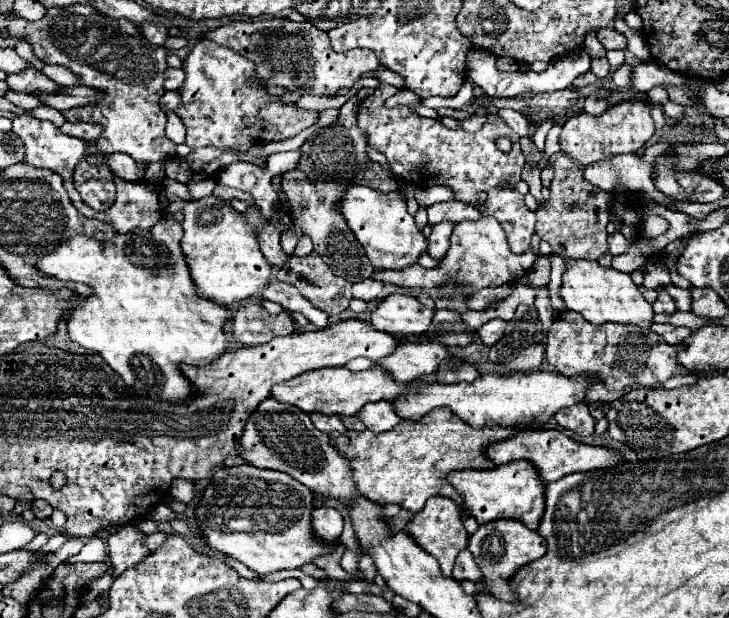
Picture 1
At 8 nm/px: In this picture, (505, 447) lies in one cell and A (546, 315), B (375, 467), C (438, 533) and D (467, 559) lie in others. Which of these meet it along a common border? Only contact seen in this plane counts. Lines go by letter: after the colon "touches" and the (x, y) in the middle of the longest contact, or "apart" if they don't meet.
A: apart
B: touches (498, 442)
C: apart
D: apart

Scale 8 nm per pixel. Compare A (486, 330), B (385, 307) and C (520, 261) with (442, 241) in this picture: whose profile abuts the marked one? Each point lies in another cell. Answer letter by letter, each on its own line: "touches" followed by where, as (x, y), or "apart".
A: apart
B: apart
C: touches (449, 241)

